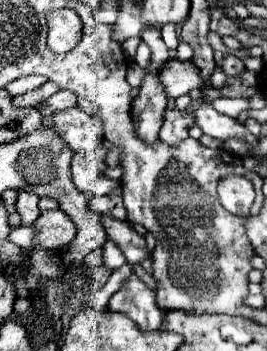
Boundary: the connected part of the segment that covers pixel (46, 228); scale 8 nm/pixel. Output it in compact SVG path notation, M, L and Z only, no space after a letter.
M58 208L42 212L34 226L38 230L36 246L44 250L62 250L76 236L76 224L72 224L68 214Z

